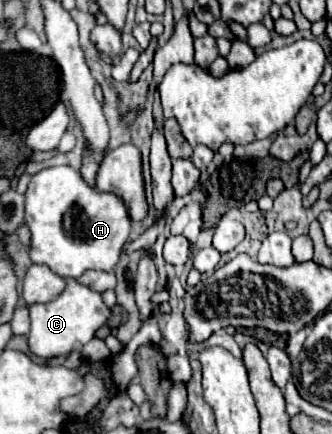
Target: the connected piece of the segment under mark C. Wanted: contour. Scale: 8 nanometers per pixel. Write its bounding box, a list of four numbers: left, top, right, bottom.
[28,279,110,359]

